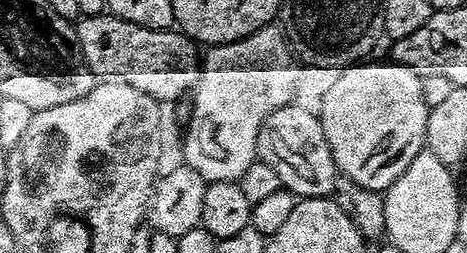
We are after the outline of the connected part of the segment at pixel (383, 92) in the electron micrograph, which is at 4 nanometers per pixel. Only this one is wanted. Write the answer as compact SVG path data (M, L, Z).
M358 61L336 72L337 80L326 89L325 100L319 106L319 114L323 133L327 133L327 145L331 145L331 153L337 162L338 172L367 189L384 193L425 147L429 106L423 93L422 76L417 72L410 67L404 67L402 63L369 62Z

